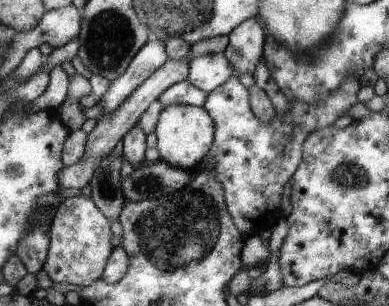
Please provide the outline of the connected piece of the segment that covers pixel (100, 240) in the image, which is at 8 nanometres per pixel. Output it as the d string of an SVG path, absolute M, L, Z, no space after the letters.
M91 196L70 197L63 201L52 219L50 227L50 252L44 271L53 281L73 283L81 287L102 281L115 247L111 243L111 221Z

